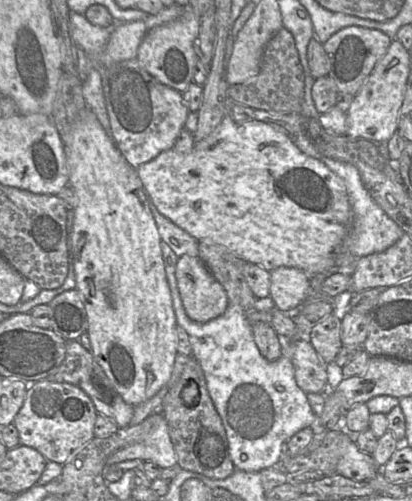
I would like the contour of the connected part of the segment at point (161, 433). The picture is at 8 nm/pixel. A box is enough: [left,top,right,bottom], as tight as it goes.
[106,414,177,468]

